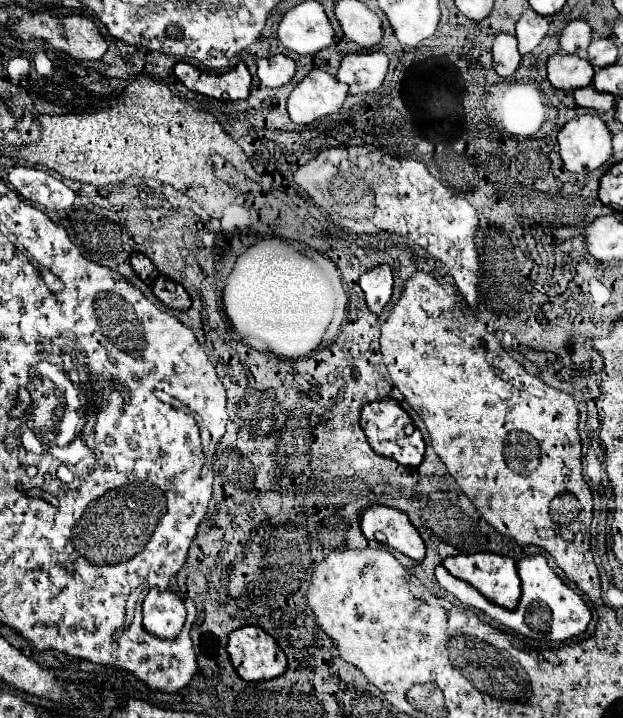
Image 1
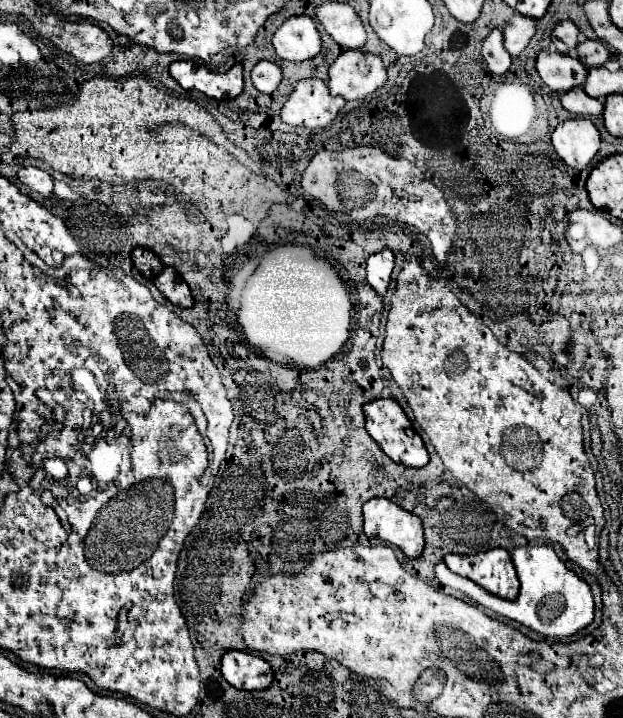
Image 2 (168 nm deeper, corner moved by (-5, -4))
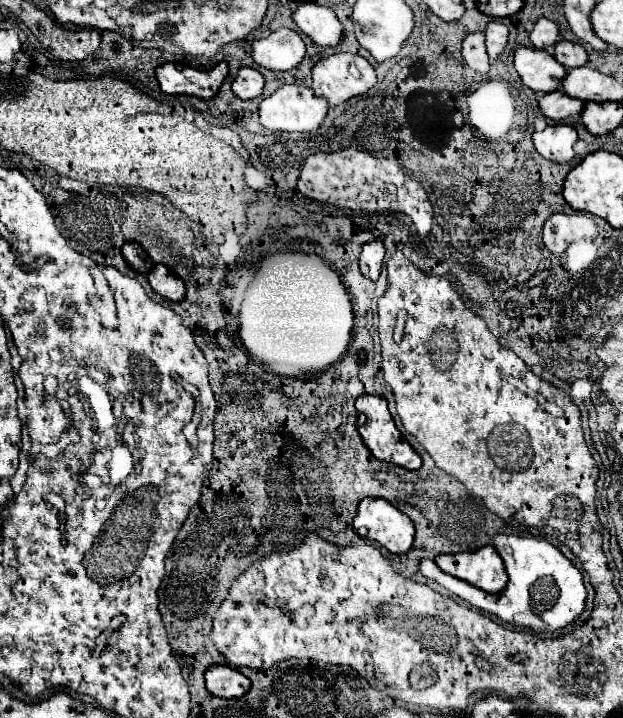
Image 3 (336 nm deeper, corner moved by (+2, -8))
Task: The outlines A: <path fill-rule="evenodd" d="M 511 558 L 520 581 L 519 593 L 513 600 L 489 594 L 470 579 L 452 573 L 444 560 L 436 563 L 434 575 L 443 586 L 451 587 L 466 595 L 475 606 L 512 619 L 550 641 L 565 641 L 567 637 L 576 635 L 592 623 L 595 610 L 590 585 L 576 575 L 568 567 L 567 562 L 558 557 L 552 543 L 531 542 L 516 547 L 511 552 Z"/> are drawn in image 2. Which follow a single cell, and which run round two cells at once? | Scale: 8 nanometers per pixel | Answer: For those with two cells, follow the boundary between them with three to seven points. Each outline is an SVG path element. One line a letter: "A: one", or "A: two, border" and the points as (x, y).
A: one

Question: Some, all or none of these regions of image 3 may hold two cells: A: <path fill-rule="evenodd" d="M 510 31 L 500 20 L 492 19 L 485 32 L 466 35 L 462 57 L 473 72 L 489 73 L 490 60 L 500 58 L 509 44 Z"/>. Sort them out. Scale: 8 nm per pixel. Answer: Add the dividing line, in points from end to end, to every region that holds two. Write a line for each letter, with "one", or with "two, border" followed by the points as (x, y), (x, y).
A: two, border (484, 32), (484, 43), (490, 59)

